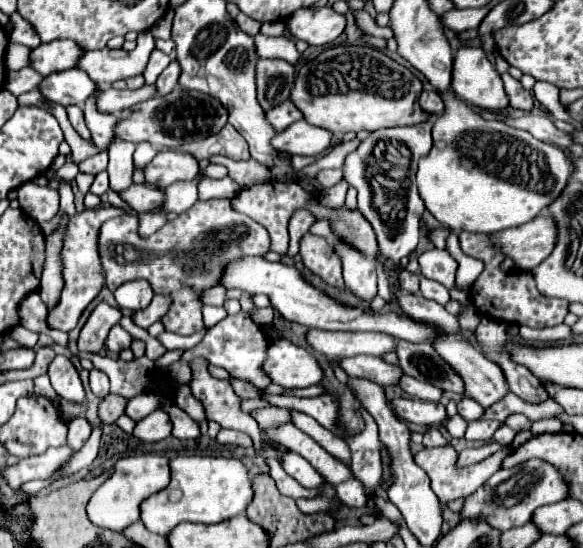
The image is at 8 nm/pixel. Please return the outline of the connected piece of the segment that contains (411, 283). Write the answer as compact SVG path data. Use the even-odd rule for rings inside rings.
M402 269L402 273L400 273L400 277L398 277L398 283L400 283L400 289L404 291L404 293L418 293L418 289L420 289L420 285L418 285L418 275L414 275L414 273L408 273L406 269Z

